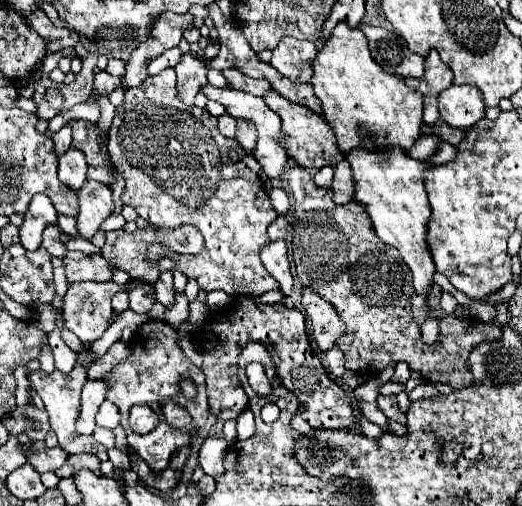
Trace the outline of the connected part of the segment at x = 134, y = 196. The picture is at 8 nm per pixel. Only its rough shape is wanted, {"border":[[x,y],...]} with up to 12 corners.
{"border":[[175,70],[125,90],[107,150],[123,202],[195,226],[171,256],[205,292],[261,296],[279,216]]}

